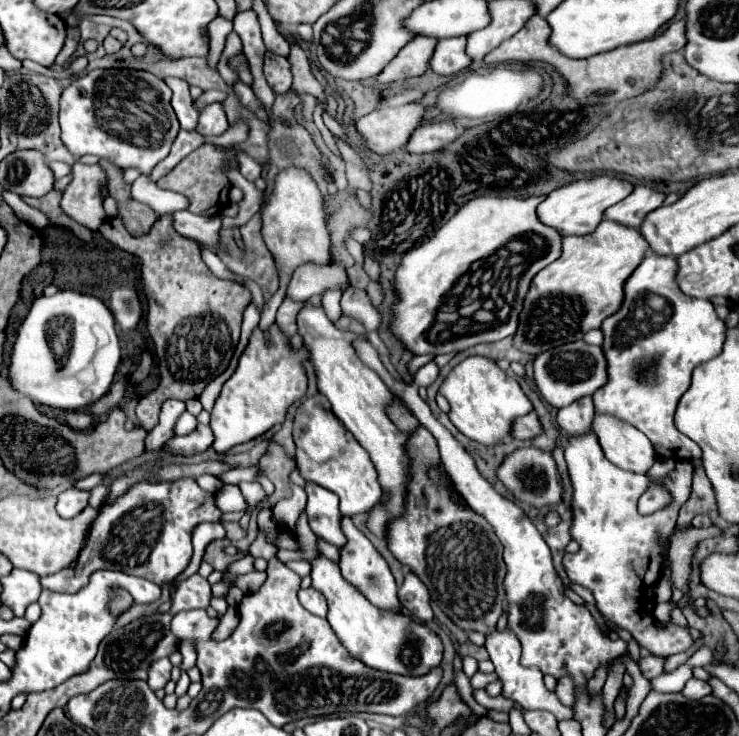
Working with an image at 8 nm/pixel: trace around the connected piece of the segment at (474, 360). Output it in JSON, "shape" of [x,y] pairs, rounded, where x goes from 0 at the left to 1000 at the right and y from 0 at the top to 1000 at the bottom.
{"shape":[[[633,484],[622,495],[617,495],[606,514],[595,524],[595,535],[609,549],[609,571],[612,576],[636,598],[644,598],[655,606],[677,601],[690,590],[693,571],[698,565],[709,565],[720,560],[720,549],[706,533],[698,516],[690,516],[677,497],[658,484]]]}

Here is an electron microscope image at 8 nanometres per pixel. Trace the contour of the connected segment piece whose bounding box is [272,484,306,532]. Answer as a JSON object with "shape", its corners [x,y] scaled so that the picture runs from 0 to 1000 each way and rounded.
{"shape":[[[392,658],[395,663],[395,674],[392,679],[379,679],[368,696],[371,701],[376,704],[376,709],[382,715],[390,715],[390,720],[398,723],[398,715],[401,715],[401,707],[403,707],[403,698],[411,693],[414,688],[414,668],[409,660],[401,660],[401,658]]]}

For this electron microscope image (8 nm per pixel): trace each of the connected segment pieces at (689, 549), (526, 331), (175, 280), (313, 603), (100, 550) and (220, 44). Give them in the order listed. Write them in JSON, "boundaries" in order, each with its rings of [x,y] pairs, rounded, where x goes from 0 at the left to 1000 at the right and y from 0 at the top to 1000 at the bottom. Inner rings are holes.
{"boundaries":[[[[931,717],[920,726],[912,726],[907,731],[907,766],[909,766],[909,788],[912,793],[928,804],[928,791],[935,776],[935,762],[939,747],[945,739],[945,734],[950,731],[963,731],[963,728],[977,728],[977,717],[953,717],[953,720],[942,720],[942,717]]],[[[815,299],[801,318],[763,323],[758,351],[733,364],[717,386],[701,429],[696,473],[728,484],[744,473],[788,462],[796,448],[812,446],[815,435],[834,424],[844,399],[844,378],[855,372],[874,342],[877,332],[861,310],[847,310],[828,299]]],[[[217,293],[206,313],[189,323],[176,321],[162,296],[146,296],[135,307],[135,318],[189,356],[192,394],[200,408],[198,446],[208,462],[217,500],[214,527],[184,552],[189,582],[200,587],[214,576],[222,543],[268,541],[281,519],[309,500],[325,462],[327,424],[341,402],[336,391],[290,375],[273,356],[268,332],[233,313],[230,293]]],[[[425,799],[406,802],[406,804],[403,804],[403,813],[406,813],[409,823],[411,823],[414,829],[419,829],[422,834],[428,834],[428,837],[433,837],[433,840],[441,837],[441,813],[438,813],[430,802],[425,802]]],[[[263,649],[179,658],[165,674],[135,696],[124,712],[119,739],[108,750],[103,769],[57,785],[57,799],[100,807],[119,793],[124,777],[138,772],[189,783],[219,799],[233,793],[235,785],[257,766],[260,717],[271,709],[298,709],[298,704],[300,693],[292,688],[292,671],[273,666]]],[[[298,19],[281,33],[281,43],[284,43],[284,63],[281,63],[281,73],[279,73],[279,84],[284,92],[290,92],[300,76],[303,60],[306,60],[306,49],[314,43],[314,30],[300,24]]]]}

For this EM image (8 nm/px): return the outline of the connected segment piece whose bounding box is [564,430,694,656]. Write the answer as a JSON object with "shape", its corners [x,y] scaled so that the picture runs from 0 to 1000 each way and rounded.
{"shape":[[[804,584],[788,590],[788,592],[771,592],[766,611],[763,611],[766,628],[769,628],[769,639],[771,639],[771,652],[774,652],[774,663],[777,663],[777,677],[774,677],[774,698],[777,698],[777,709],[774,709],[774,731],[785,739],[785,750],[779,753],[766,753],[763,755],[763,769],[766,777],[771,783],[771,788],[777,793],[785,793],[790,799],[796,799],[804,813],[806,813],[806,823],[809,829],[817,834],[820,842],[825,842],[834,853],[853,859],[861,872],[880,883],[882,889],[890,891],[907,891],[907,889],[917,889],[923,883],[931,883],[936,878],[936,864],[928,853],[912,851],[912,853],[888,853],[885,848],[885,799],[893,788],[893,766],[896,766],[896,755],[893,755],[893,745],[888,736],[890,723],[899,728],[909,728],[915,707],[917,707],[917,696],[920,690],[928,685],[928,679],[934,677],[934,663],[936,663],[936,647],[939,647],[939,633],[931,625],[920,625],[915,628],[915,636],[909,639],[909,644],[896,649],[896,660],[904,666],[907,671],[907,685],[901,685],[899,690],[893,690],[885,698],[869,701],[861,690],[863,677],[880,663],[882,652],[877,647],[866,647],[858,641],[844,641],[836,633],[831,633],[828,628],[820,625],[815,606],[804,590]]]}

